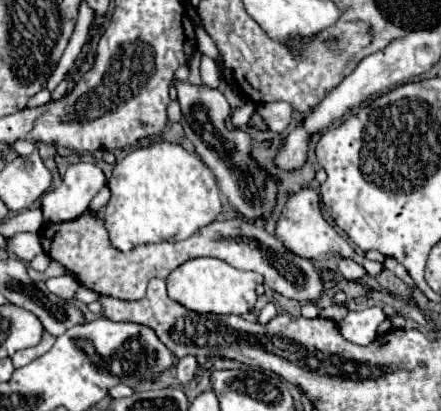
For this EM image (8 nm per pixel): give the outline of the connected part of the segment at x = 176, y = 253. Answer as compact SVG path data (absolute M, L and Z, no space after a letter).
M85 211L71 221L45 223L41 231L41 247L45 255L59 261L69 273L73 273L83 287L99 295L109 295L127 301L141 299L145 295L149 279L153 277L165 279L181 263L195 257L217 257L233 265L235 269L261 273L267 287L297 301L317 301L321 293L319 269L315 269L309 259L295 255L275 235L243 219L213 221L201 227L193 237L183 241L149 243L149 245L139 245L131 251L119 251L109 241L105 221L97 213Z

